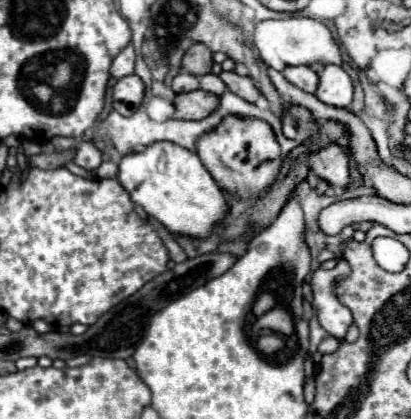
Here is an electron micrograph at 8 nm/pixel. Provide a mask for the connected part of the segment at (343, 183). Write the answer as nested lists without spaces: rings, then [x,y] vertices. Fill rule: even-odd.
[[[328,143],[326,147],[320,147],[318,151],[308,155],[310,169],[324,179],[330,187],[336,189],[348,189],[350,187],[350,167],[348,167],[348,155],[344,149],[336,143]]]

